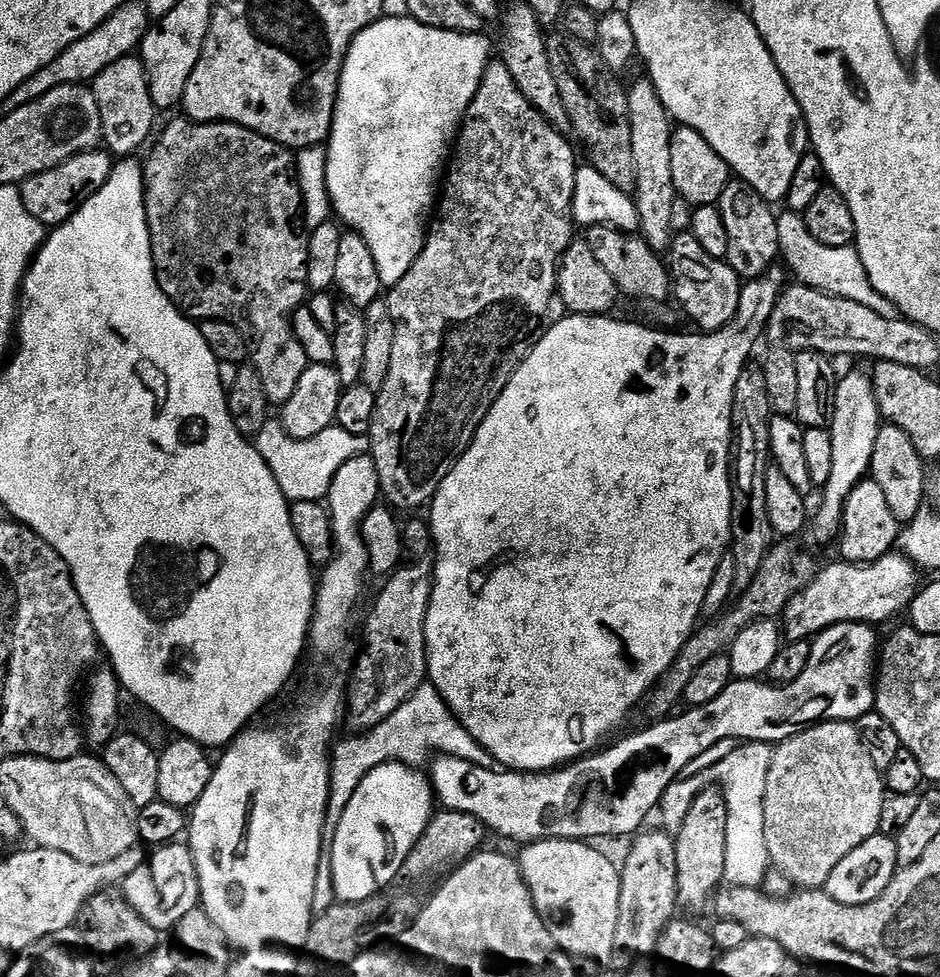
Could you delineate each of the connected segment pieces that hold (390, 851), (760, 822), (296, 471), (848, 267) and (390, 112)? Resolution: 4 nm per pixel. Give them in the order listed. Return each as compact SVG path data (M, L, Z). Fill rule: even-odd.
M386 763L377 766L377 768L370 770L370 772L362 778L361 784L354 790L350 802L344 807L344 811L339 814L336 820L336 833L332 836L332 892L336 895L333 897L335 897L337 901L354 903L369 900L371 896L377 895L381 890L384 890L384 887L386 887L396 875L401 875L404 859L410 854L410 850L415 846L416 841L424 835L424 830L428 827L428 822L434 815L434 807L432 808L432 804L434 805L434 793L429 777L425 775L425 773L423 776L423 774L418 771L420 770L417 770L413 765L404 763Z
M741 743L721 764L712 768L712 776L722 789L728 817L726 818L726 862L724 880L731 886L760 888L770 870L768 851L764 845L764 787L766 770L772 757L767 744Z
M269 422L260 433L254 437L256 449L270 466L282 494L289 502L298 500L323 501L328 495L328 487L336 472L345 462L355 456L363 456L369 451L370 440L367 435L347 433L339 426L322 430L322 434L314 434L314 438L296 440L284 431L284 425L279 422Z
M796 214L781 215L778 220L778 238L780 239L780 256L788 263L790 271L796 275L795 279L819 292L825 292L838 298L846 298L850 302L858 302L874 314L887 320L899 320L901 314L894 304L885 296L878 294L866 274L866 266L862 266L862 258L852 246L822 246L818 238L810 234L803 219Z
M385 15L376 20L366 30L362 30L352 39L352 45L344 56L344 65L340 71L340 85L336 90L336 108L332 111L332 131L328 133L326 151L326 186L332 199L332 211L351 231L354 231L365 240L370 254L374 254L374 266L378 266L378 278L381 285L391 286L406 276L410 266L424 249L426 239L426 224L424 219L437 207L438 189L442 184L442 177L446 172L446 165L450 160L450 153L454 148L454 141L459 133L464 113L468 111L470 102L480 85L480 79L488 63L488 40L484 34L474 32L451 32L434 28L431 24L424 24L411 15Z

